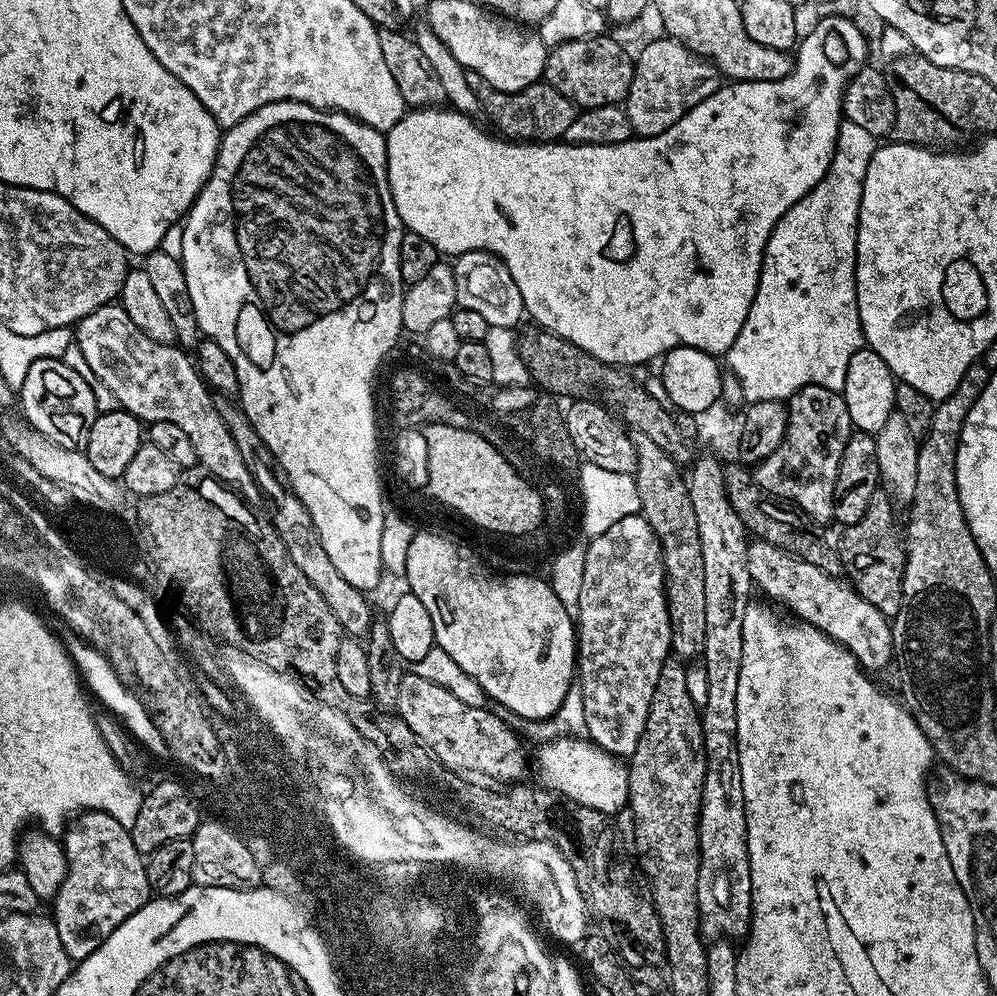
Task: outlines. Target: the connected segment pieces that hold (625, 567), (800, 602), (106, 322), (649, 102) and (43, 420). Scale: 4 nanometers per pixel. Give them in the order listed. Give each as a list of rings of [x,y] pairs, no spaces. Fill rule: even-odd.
[[[640,514],[619,519],[587,543],[586,571],[582,573],[582,590],[575,609],[578,613],[578,687],[586,710],[586,736],[610,755],[631,758],[644,733],[658,674],[670,658],[671,620],[665,596],[663,550],[654,530]]]
[[[753,539],[749,543],[748,565],[753,585],[759,591],[761,588],[769,596],[769,601],[777,600],[792,608],[793,617],[806,624],[815,624],[821,632],[856,657],[861,668],[873,670],[872,668],[884,668],[887,664],[889,667],[893,663],[892,626],[889,617],[870,606],[867,595],[861,594],[843,579],[818,570],[818,566],[810,566],[810,562],[799,560],[765,540]]]
[[[116,302],[103,304],[98,310],[86,314],[86,318],[76,321],[74,344],[82,350],[82,358],[86,358],[90,370],[94,370],[94,374],[102,378],[102,383],[108,387],[110,394],[118,398],[123,411],[134,413],[142,422],[163,420],[174,422],[174,426],[181,428],[186,438],[190,438],[199,467],[201,469],[204,467],[209,477],[223,482],[245,501],[260,500],[258,486],[254,478],[250,478],[250,470],[246,470],[246,462],[242,462],[242,454],[238,454],[238,446],[234,446],[234,438],[230,438],[230,430],[226,430],[226,422],[222,422],[218,414],[213,393],[204,383],[204,378],[200,375],[193,357],[183,347],[175,343],[163,344],[148,337],[130,320],[126,310]]]
[[[671,38],[652,40],[634,56],[633,81],[622,107],[637,137],[657,136],[678,122],[698,102],[710,98],[722,87],[722,77],[711,60],[691,52]]]
[[[42,358],[34,362],[34,366],[30,366],[29,372],[26,373],[26,382],[18,390],[18,400],[19,396],[20,404],[24,407],[23,419],[38,429],[46,438],[58,442],[58,446],[80,448],[87,441],[88,428],[98,415],[94,394],[81,376],[64,364],[63,359]]]

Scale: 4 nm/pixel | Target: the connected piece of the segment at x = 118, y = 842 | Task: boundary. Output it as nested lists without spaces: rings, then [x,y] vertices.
[[[105,812],[79,813],[67,825],[62,847],[68,869],[56,899],[51,901],[50,915],[68,959],[79,962],[94,954],[126,918],[148,903],[148,864],[134,846],[131,831]]]

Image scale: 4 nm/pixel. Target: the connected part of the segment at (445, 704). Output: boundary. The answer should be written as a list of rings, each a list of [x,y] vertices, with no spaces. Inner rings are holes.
[[[411,671],[404,675],[398,690],[396,712],[450,771],[476,773],[491,781],[523,781],[524,748],[520,745],[521,737],[499,715],[488,711],[487,707],[479,708],[462,702],[462,698],[450,694],[450,690],[438,686],[438,682],[418,678],[418,674]]]

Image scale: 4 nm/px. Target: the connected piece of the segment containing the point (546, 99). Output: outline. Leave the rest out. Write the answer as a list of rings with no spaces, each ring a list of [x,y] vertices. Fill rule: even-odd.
[[[469,72],[468,81],[470,90],[478,94],[480,105],[484,107],[487,119],[496,123],[495,131],[501,137],[513,142],[535,142],[538,144],[551,144],[564,140],[566,130],[574,122],[578,109],[558,90],[554,90],[546,82],[537,82],[526,86],[517,92],[500,92],[489,86],[478,74]]]

